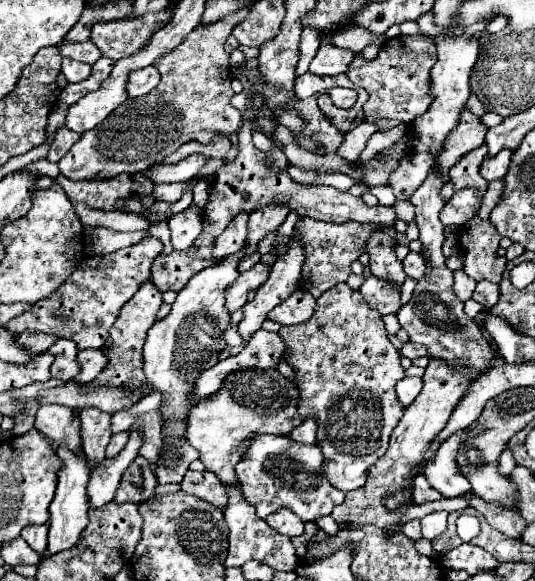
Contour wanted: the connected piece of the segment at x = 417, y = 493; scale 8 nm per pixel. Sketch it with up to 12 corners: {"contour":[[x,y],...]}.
{"contour":[[420,473],[414,479],[414,503],[438,501],[442,495]]}

